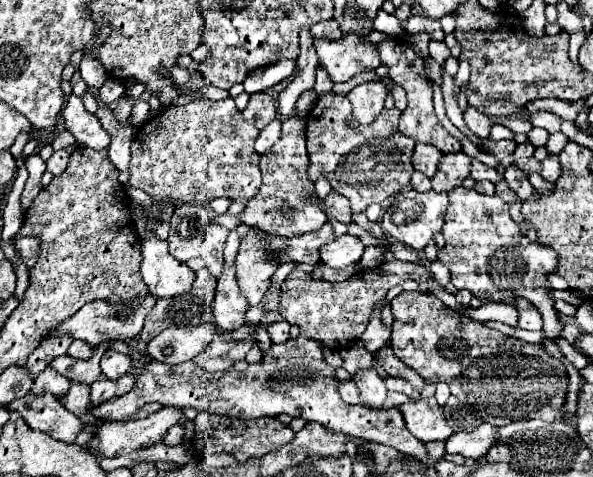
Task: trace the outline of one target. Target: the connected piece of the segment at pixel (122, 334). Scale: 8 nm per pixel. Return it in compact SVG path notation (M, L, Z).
M150 292L142 294L140 298L130 298L128 302L118 302L116 306L112 306L112 302L88 302L88 304L84 304L84 308L80 312L76 312L72 318L64 320L56 328L56 334L72 334L72 338L80 338L92 346L98 346L100 342L110 340L110 338L128 342L132 338L138 338L138 334L142 330L142 322L154 304L156 304L156 298Z

